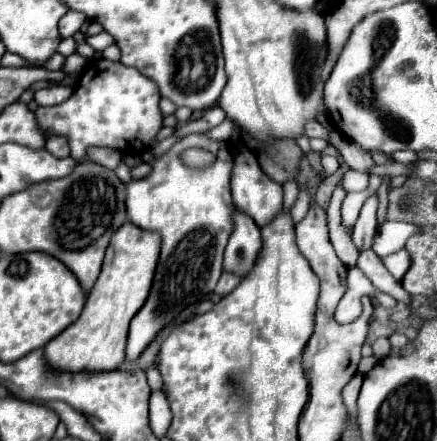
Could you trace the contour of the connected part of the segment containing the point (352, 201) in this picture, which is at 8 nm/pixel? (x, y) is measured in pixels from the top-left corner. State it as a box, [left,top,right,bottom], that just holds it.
[341,176,381,226]

